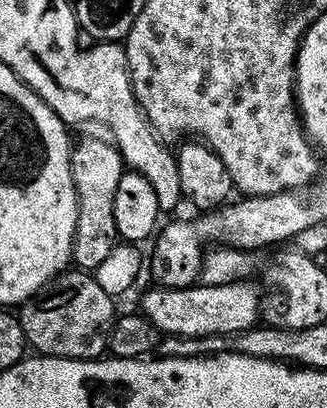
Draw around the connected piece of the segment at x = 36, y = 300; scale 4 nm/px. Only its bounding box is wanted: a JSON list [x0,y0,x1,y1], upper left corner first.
[18,269,118,359]

